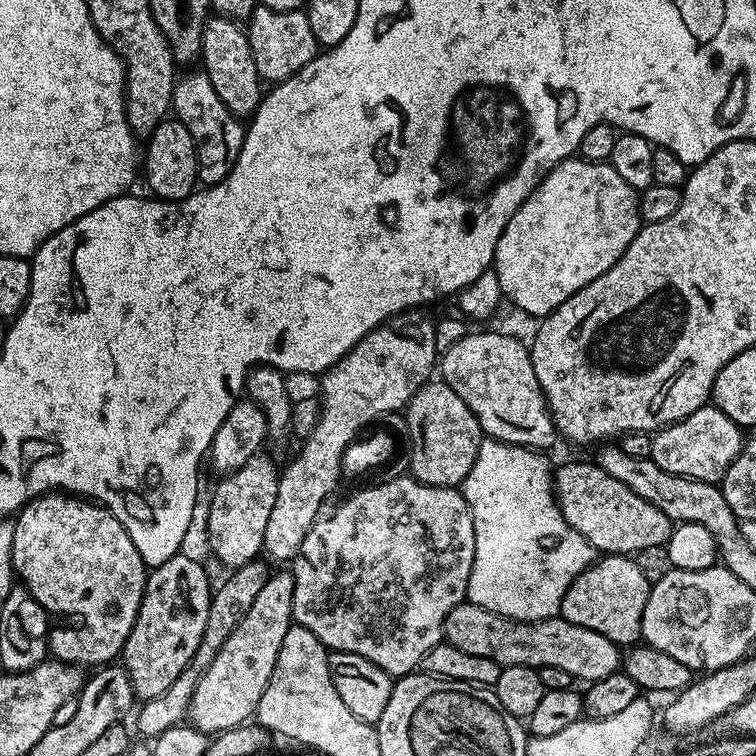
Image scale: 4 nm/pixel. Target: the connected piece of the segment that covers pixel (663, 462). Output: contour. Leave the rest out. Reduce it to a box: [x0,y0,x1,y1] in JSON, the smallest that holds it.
[651,406,745,485]

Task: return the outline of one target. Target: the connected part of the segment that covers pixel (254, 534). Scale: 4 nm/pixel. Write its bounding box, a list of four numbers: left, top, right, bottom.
[208,454,281,570]

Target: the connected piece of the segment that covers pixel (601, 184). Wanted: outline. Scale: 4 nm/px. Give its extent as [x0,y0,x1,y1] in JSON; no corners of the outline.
[494,160,641,318]

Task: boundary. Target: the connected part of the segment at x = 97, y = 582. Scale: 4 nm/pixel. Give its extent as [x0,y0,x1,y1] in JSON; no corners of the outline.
[12,492,146,666]

